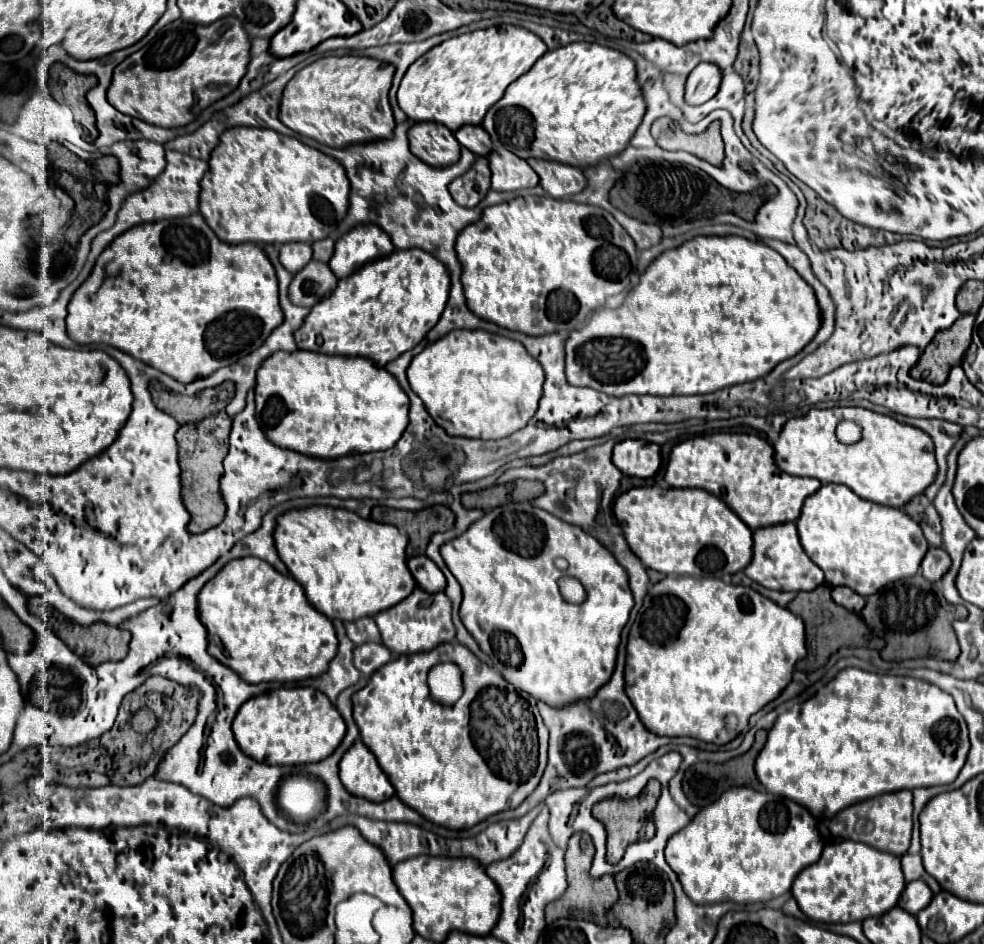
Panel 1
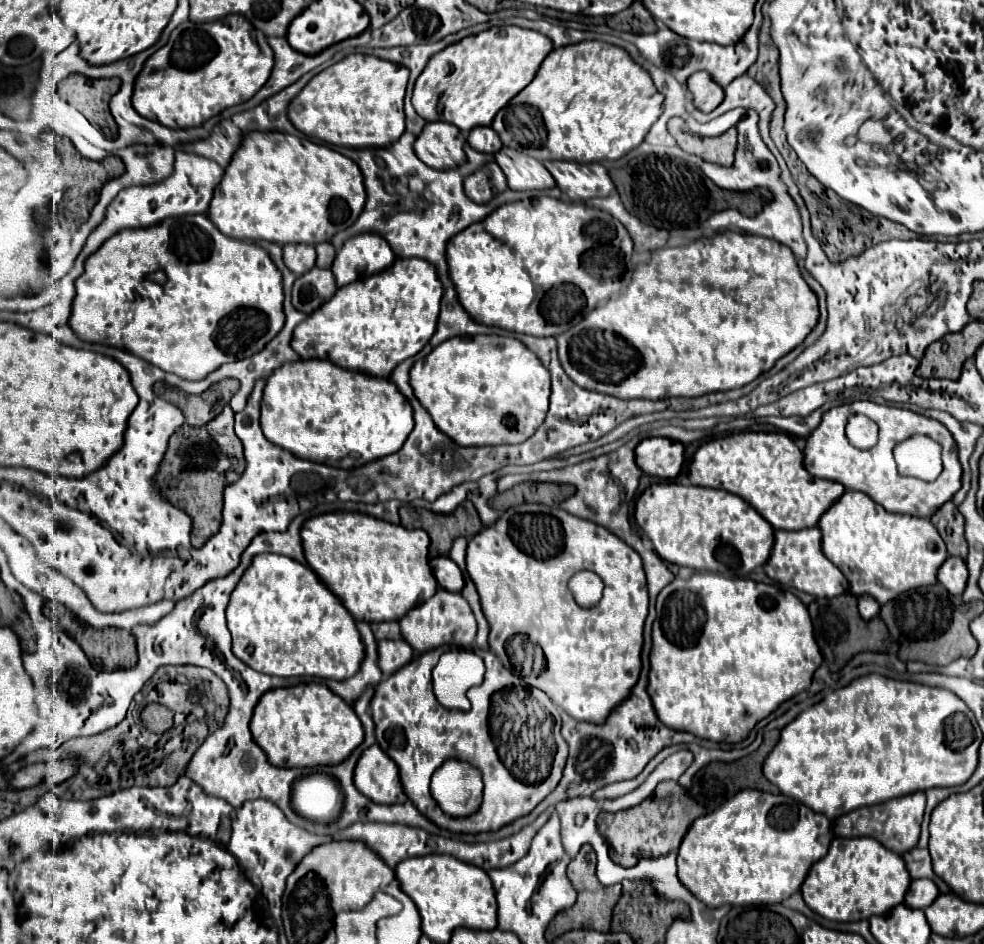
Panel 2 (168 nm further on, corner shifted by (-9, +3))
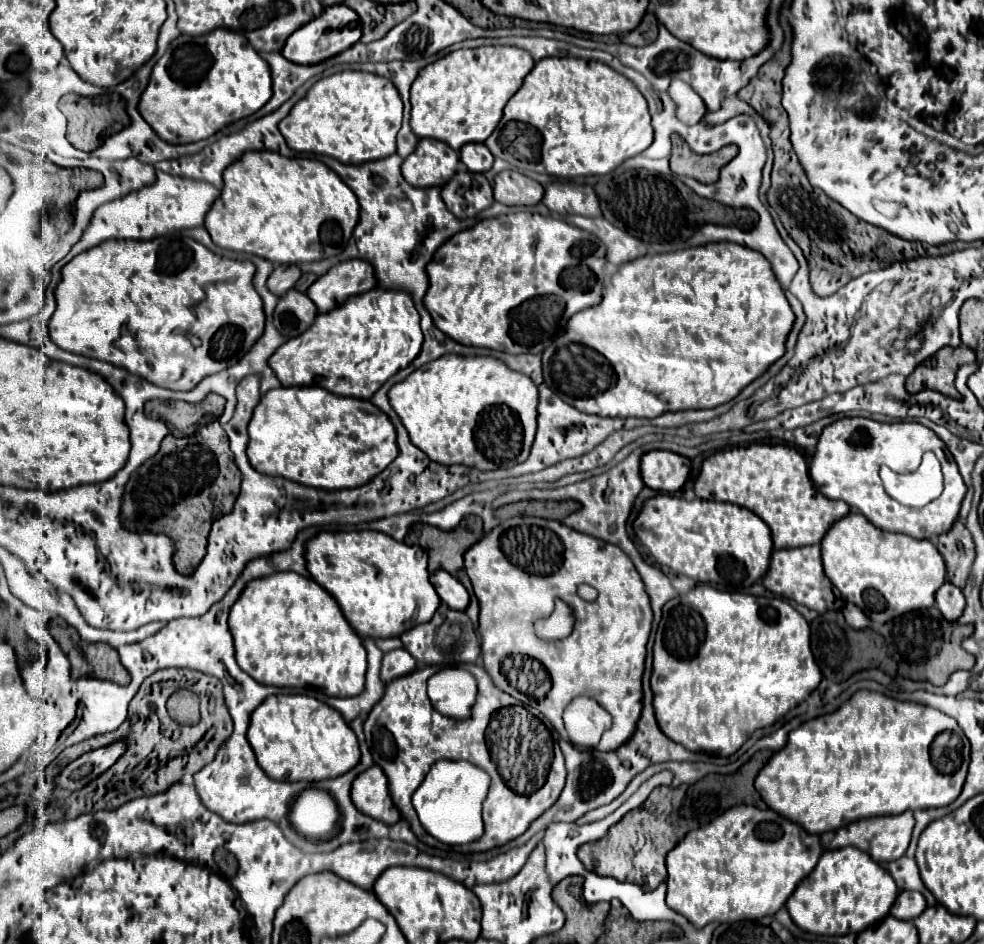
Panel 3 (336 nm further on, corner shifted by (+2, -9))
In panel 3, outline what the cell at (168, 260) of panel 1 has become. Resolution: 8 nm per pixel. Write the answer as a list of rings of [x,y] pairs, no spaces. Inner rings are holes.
[[[166,235],[166,237],[156,237],[152,241],[104,241],[102,245],[92,247],[90,251],[84,251],[82,255],[74,257],[64,269],[62,269],[62,281],[56,287],[56,311],[54,317],[50,321],[50,333],[52,333],[52,341],[70,351],[70,353],[78,353],[78,355],[88,355],[92,359],[100,359],[100,361],[108,361],[112,365],[120,365],[122,369],[128,369],[130,373],[136,373],[144,379],[148,379],[154,385],[160,387],[168,387],[172,391],[190,391],[194,389],[204,377],[214,375],[218,371],[224,371],[228,367],[232,367],[234,363],[238,363],[254,345],[256,341],[262,337],[264,333],[264,305],[260,295],[254,289],[254,265],[252,261],[234,261],[234,259],[226,259],[220,257],[216,253],[212,253],[208,247],[200,245],[198,241],[186,237],[186,235]]]

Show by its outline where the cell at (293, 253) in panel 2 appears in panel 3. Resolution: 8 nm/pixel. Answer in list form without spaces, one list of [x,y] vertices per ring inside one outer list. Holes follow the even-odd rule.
[[[282,263],[282,265],[276,265],[272,275],[268,277],[268,289],[280,297],[284,295],[288,289],[294,287],[294,283],[300,279],[302,271],[298,265],[290,265],[290,263]]]

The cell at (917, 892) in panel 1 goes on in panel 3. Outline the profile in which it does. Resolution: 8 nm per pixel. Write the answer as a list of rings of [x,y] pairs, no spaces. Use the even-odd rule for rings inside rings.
[[[902,891],[898,895],[898,899],[896,899],[896,905],[892,905],[890,915],[894,915],[896,919],[912,921],[924,909],[926,909],[926,901],[924,901],[924,897],[920,893],[916,893],[916,891]]]

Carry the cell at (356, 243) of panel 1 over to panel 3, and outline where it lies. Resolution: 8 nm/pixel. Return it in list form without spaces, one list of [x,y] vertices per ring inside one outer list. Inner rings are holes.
[[[348,259],[318,277],[306,293],[316,301],[316,305],[320,305],[320,313],[326,313],[342,305],[348,297],[374,289],[376,283],[374,267],[368,261]]]

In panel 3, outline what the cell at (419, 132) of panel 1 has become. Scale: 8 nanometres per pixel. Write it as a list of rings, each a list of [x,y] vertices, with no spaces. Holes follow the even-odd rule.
[[[420,139],[416,149],[404,159],[402,175],[414,187],[446,185],[456,171],[458,153],[436,139]]]

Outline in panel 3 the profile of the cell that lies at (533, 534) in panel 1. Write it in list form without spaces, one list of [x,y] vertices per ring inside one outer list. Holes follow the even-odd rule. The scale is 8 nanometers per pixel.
[[[514,517],[494,527],[464,553],[464,569],[480,603],[478,631],[482,637],[484,669],[492,677],[494,685],[498,685],[518,701],[524,701],[524,705],[540,709],[540,713],[544,713],[544,717],[552,721],[552,725],[564,739],[566,729],[562,713],[566,705],[576,697],[594,697],[598,705],[612,715],[612,727],[602,735],[598,749],[618,749],[632,735],[632,729],[636,729],[636,717],[640,717],[642,671],[646,643],[652,627],[650,601],[632,561],[616,545],[568,529],[560,521],[540,517]],[[580,583],[592,585],[598,591],[598,597],[590,603],[582,601],[576,595],[576,587]],[[556,599],[562,599],[566,605],[572,607],[574,631],[558,641],[542,641],[534,631],[534,623],[552,613]],[[528,659],[540,663],[548,673],[540,673],[540,665],[522,665]]]

